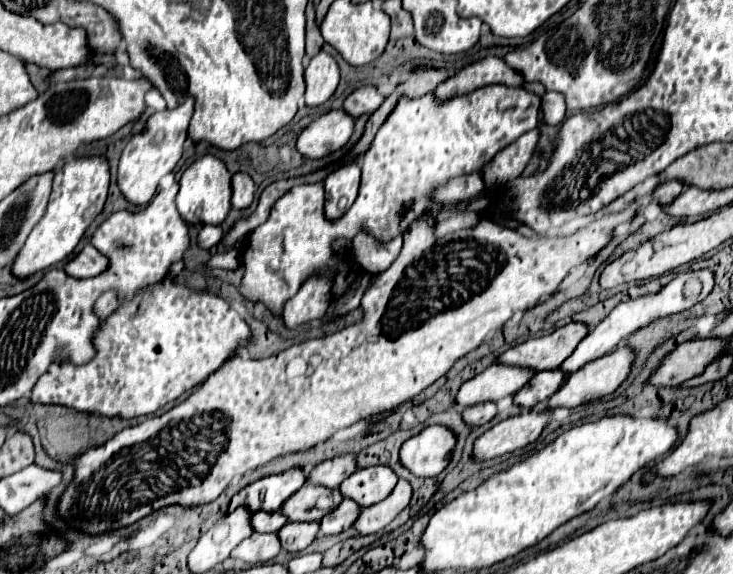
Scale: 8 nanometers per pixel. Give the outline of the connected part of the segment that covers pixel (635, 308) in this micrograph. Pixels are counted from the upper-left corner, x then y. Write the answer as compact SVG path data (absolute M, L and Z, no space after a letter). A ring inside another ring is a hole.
M711 269L685 271L685 273L679 273L671 283L667 283L665 287L661 287L661 291L657 291L657 293L651 293L651 295L645 295L645 297L639 297L639 299L633 299L633 301L619 303L619 305L617 305L617 307L615 307L615 309L613 309L595 329L589 331L589 335L577 345L577 349L573 351L573 355L567 357L567 359L561 363L561 369L565 369L565 373L573 373L573 371L581 369L585 363L589 363L589 361L593 361L593 359L599 359L601 355L605 355L605 353L617 349L619 345L623 345L625 339L627 339L631 333L635 333L635 331L643 329L643 327L651 325L653 321L671 317L671 315L675 315L675 313L681 313L681 311L685 311L685 309L697 305L699 301L703 301L703 299L711 293L713 285L715 285L715 279L713 279L713 271L711 271ZM707 271L709 271L709 273L707 273ZM691 277L701 279L703 289L701 289L699 297L687 299L687 297L683 295L683 285L685 285L685 281L691 279Z

